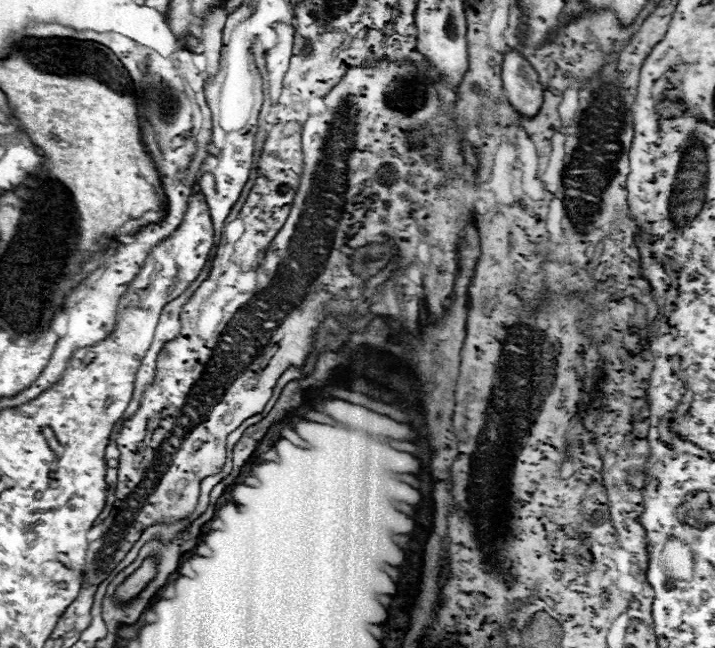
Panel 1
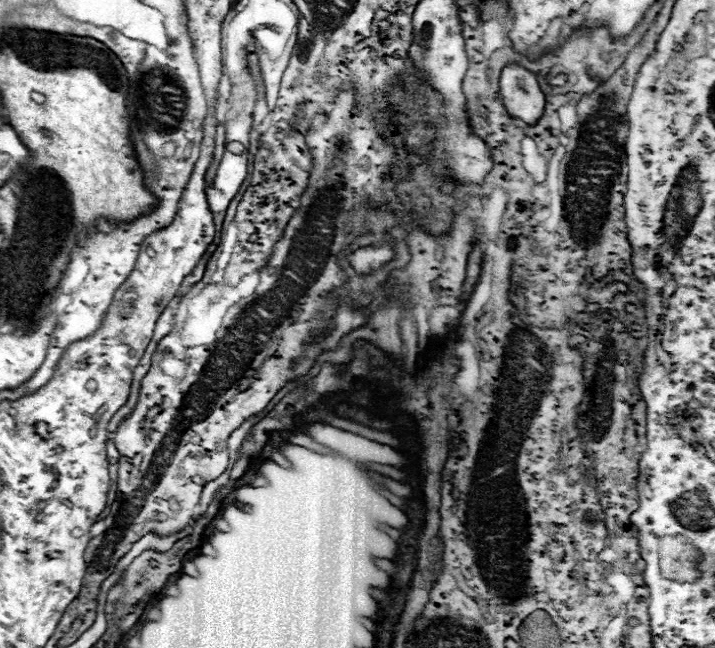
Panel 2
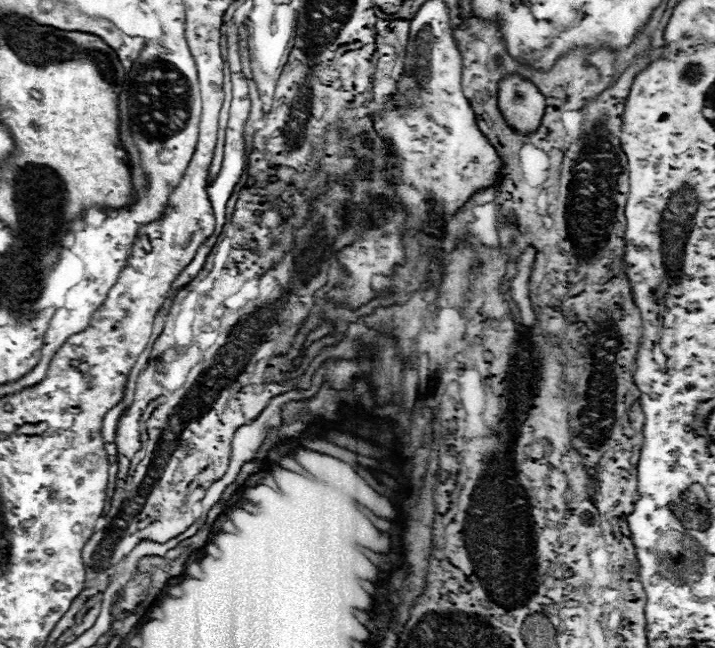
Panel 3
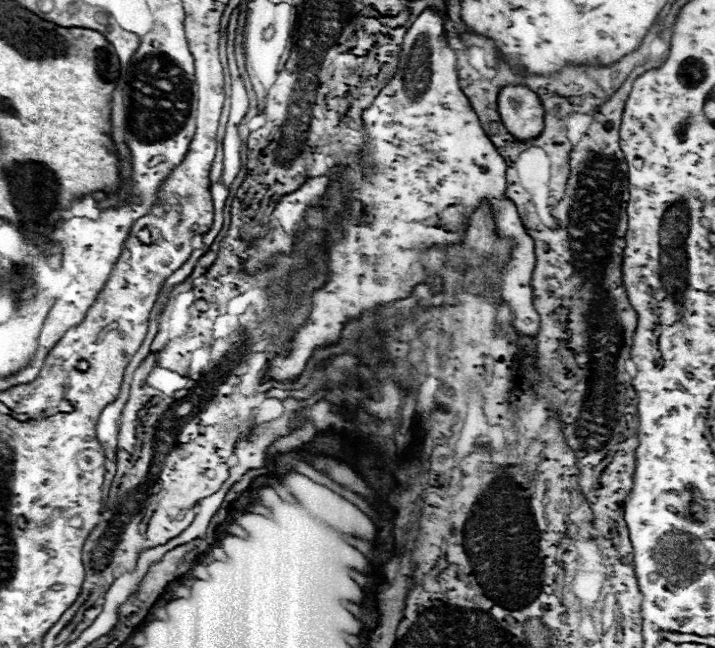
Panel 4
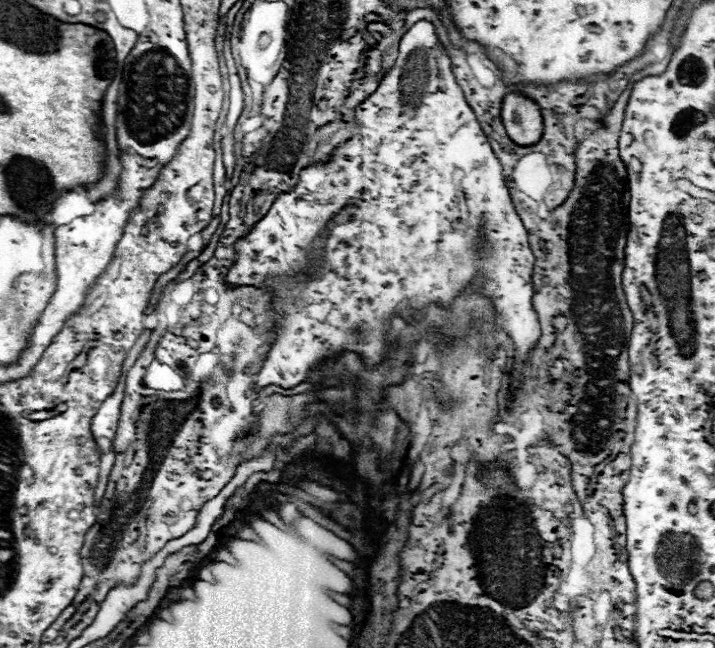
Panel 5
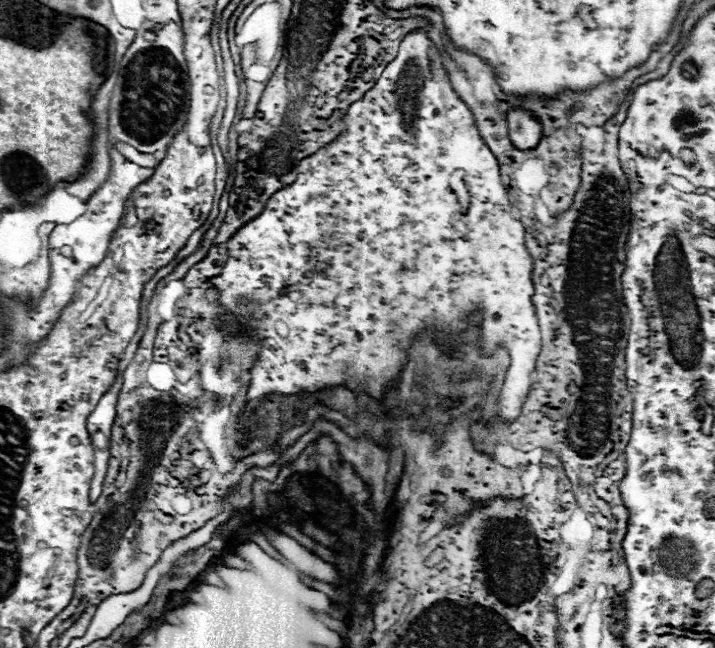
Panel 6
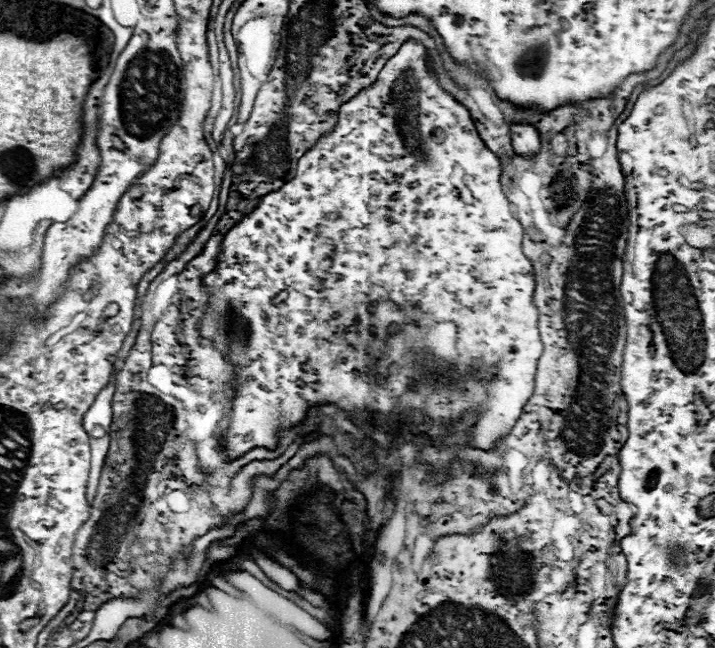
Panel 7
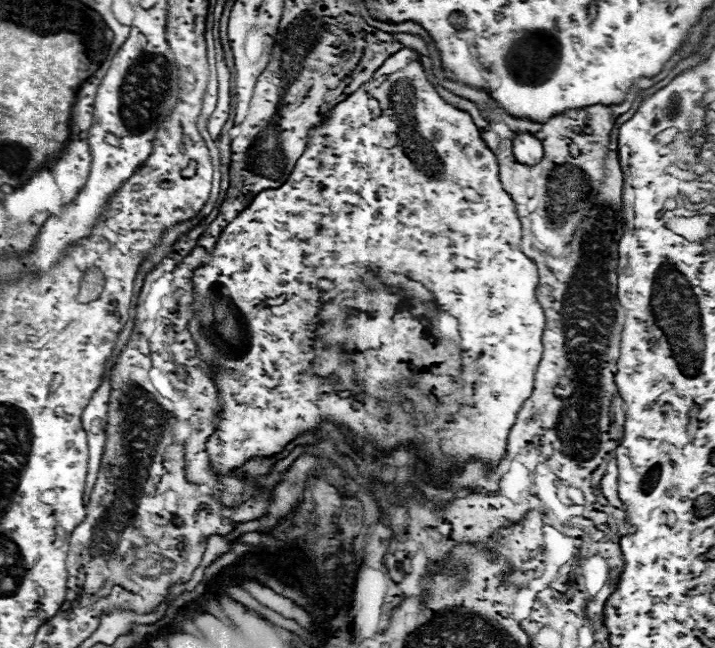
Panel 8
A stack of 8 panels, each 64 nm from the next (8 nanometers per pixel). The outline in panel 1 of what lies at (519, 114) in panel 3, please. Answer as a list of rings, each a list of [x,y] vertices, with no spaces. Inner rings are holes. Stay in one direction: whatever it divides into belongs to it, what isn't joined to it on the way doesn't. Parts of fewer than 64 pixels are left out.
[[[516,50],[504,54],[502,86],[510,104],[524,116],[534,116],[542,106],[542,86],[530,62]]]

